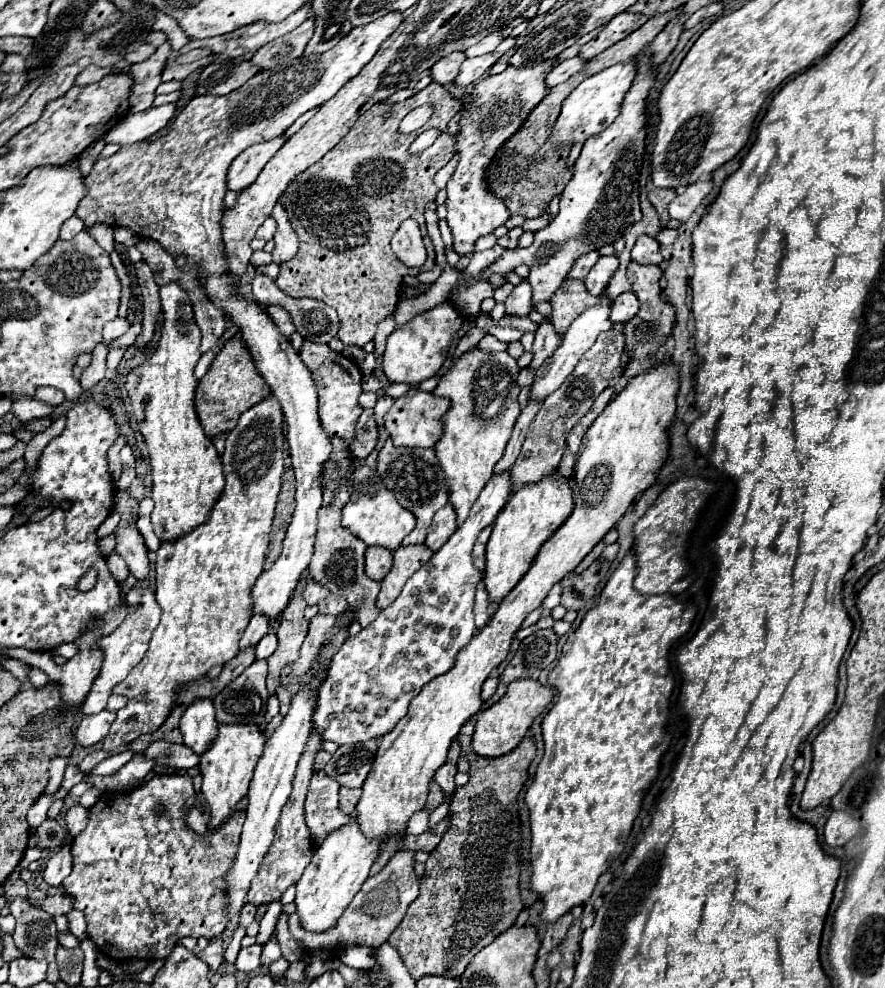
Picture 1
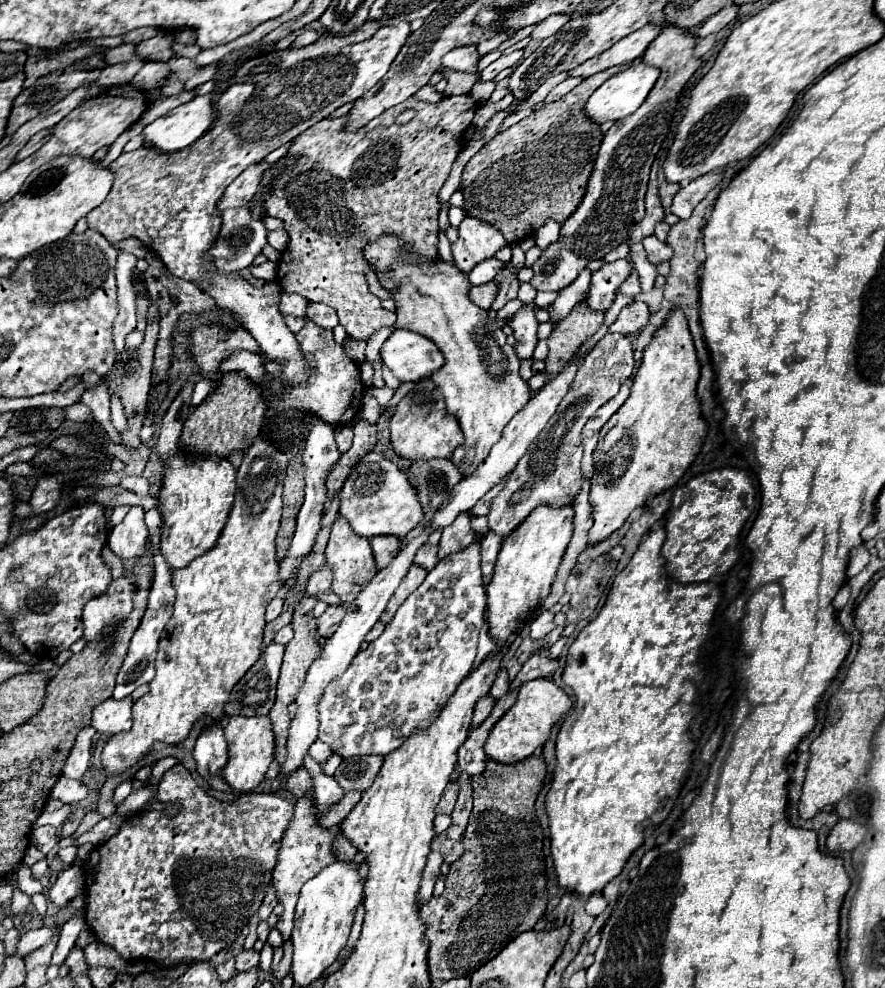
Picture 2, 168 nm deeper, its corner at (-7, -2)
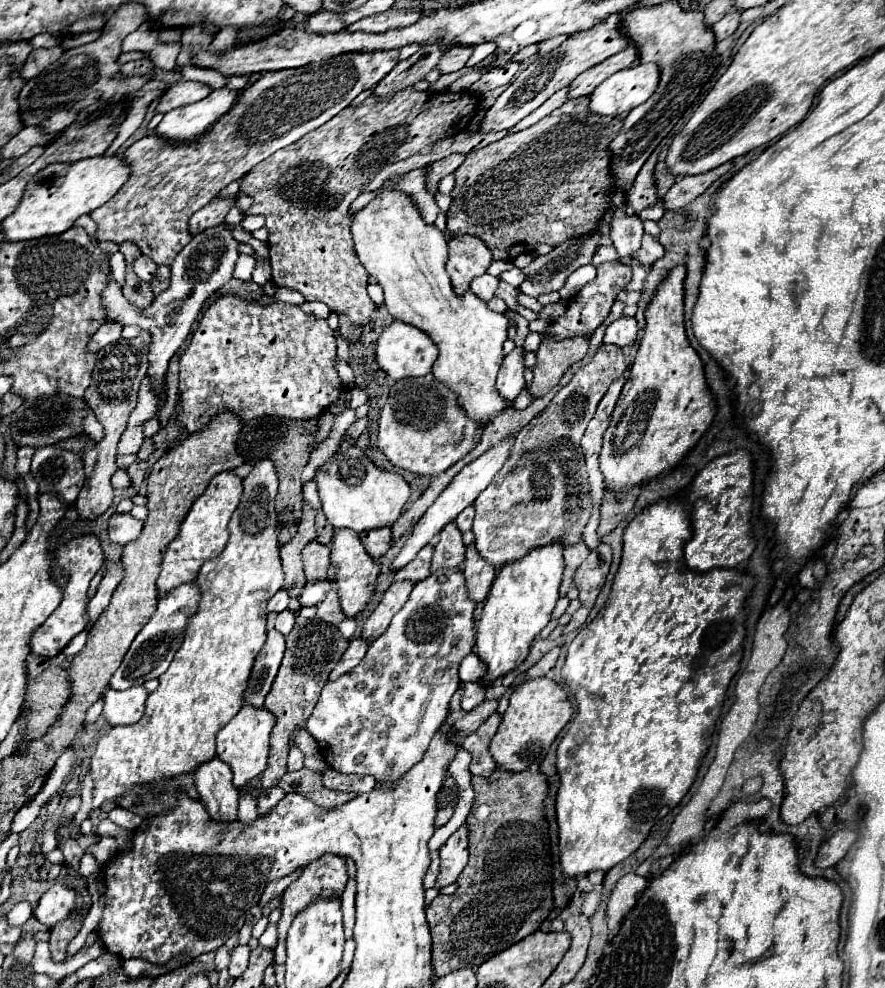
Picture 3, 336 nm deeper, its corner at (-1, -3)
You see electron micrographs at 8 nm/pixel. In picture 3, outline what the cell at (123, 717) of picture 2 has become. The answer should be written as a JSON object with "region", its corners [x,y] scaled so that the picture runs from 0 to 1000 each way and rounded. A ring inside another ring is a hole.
{"region":[[[163,694],[145,698],[122,698],[118,704],[118,727],[124,735],[154,733],[163,725],[163,711],[167,698]]]}

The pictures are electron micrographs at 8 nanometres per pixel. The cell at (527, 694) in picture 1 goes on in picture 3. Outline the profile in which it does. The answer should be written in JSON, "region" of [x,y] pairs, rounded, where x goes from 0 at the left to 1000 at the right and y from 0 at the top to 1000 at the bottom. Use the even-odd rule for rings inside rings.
{"region":[[[606,686],[585,694],[576,702],[576,713],[567,725],[565,737],[554,751],[556,767],[567,779],[576,779],[576,781],[606,777],[617,767],[633,739],[644,731],[646,723],[649,717],[640,698],[631,694],[624,686]]]}

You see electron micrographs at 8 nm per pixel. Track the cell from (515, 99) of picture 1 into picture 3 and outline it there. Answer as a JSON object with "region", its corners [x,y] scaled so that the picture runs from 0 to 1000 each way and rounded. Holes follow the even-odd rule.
{"region":[[[515,239],[506,243],[506,267],[504,273],[511,281],[511,291],[515,298],[524,298],[531,285],[547,277],[556,267],[556,257],[542,241]]]}

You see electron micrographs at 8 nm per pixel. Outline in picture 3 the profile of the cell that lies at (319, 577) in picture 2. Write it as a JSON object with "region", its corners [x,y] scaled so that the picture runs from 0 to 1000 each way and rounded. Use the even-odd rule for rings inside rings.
{"region":[[[353,547],[350,551],[344,553],[341,565],[344,565],[344,577],[346,577],[348,587],[368,585],[368,577],[373,571],[373,553],[366,553]]]}

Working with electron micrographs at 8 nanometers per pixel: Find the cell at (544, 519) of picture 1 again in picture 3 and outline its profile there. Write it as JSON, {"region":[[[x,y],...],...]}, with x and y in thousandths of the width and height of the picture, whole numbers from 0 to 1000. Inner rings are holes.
{"region":[[[626,549],[599,557],[588,569],[563,577],[563,585],[556,591],[538,632],[538,662],[549,672],[549,688],[545,694],[556,694],[558,688],[583,678],[594,668],[603,646],[621,630],[624,617],[631,609],[631,595],[637,577],[637,563],[633,555],[635,553]]]}

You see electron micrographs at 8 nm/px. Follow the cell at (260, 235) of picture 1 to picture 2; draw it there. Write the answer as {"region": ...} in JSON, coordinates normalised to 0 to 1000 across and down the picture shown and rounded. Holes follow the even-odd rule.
{"region":[[[269,210],[269,212],[255,212],[251,216],[251,234],[246,238],[244,248],[237,252],[237,258],[244,262],[246,272],[260,276],[260,274],[271,274],[276,270],[282,270],[287,260],[296,256],[298,248],[303,246],[303,232],[298,230],[296,224],[285,224],[280,210]]]}

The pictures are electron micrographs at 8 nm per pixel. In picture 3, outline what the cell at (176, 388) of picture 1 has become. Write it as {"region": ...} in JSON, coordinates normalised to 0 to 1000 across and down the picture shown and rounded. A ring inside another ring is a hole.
{"region":[[[249,478],[240,484],[240,488],[235,490],[235,496],[219,508],[217,516],[208,524],[208,528],[203,532],[203,540],[199,543],[199,547],[192,549],[192,553],[188,557],[188,563],[183,569],[183,579],[179,583],[181,605],[183,605],[183,601],[197,597],[199,593],[221,587],[226,573],[233,567],[240,567],[251,561],[251,557],[260,545],[258,528],[262,524],[262,518],[271,510],[271,500],[273,500],[273,486],[264,478]]]}

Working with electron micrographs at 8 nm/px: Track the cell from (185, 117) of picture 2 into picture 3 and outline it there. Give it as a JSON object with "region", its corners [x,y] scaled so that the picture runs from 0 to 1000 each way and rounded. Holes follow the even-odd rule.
{"region":[[[242,91],[235,99],[203,107],[185,117],[179,126],[176,136],[188,140],[190,144],[215,144],[228,138],[249,117],[253,117],[269,99],[271,91]]]}

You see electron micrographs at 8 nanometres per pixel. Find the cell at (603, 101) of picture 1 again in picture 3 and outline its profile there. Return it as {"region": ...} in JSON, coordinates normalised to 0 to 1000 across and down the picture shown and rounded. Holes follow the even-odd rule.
{"region":[[[721,65],[682,81],[667,95],[667,111],[678,117],[701,117],[730,103],[746,83],[741,65]]]}

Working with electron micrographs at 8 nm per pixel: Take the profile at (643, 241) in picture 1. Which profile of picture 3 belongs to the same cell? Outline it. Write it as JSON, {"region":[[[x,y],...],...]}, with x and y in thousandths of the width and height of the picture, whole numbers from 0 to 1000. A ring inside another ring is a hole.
{"region":[[[732,237],[725,239],[725,249],[723,249],[723,253],[719,253],[719,257],[714,257],[714,261],[716,261],[719,265],[723,265],[725,269],[730,269],[730,271],[734,271],[734,269],[737,269],[744,261],[748,261],[748,259],[750,259],[748,247],[744,245],[744,241],[732,239]]]}

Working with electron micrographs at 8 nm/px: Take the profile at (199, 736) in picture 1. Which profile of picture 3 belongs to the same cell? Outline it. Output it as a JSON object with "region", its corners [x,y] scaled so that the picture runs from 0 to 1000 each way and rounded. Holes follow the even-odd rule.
{"region":[[[249,767],[226,773],[219,781],[219,791],[237,828],[244,832],[269,830],[271,800],[262,794],[262,781]]]}

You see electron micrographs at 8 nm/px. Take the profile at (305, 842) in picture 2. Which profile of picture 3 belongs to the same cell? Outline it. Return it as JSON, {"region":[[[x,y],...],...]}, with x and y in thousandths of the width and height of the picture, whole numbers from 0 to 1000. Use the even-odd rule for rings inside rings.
{"region":[[[366,864],[364,868],[350,872],[348,877],[341,879],[339,889],[332,895],[328,895],[319,907],[321,913],[319,913],[319,929],[314,933],[314,955],[310,960],[310,966],[312,966],[310,974],[312,976],[321,976],[321,972],[323,972],[325,937],[330,937],[330,929],[334,929],[334,925],[339,925],[339,921],[344,921],[341,917],[350,917],[350,913],[362,909],[362,905],[380,905],[380,909],[384,909],[391,899],[391,893],[393,893],[393,885],[391,885],[391,877],[389,877],[389,868],[377,866],[377,864]]]}

